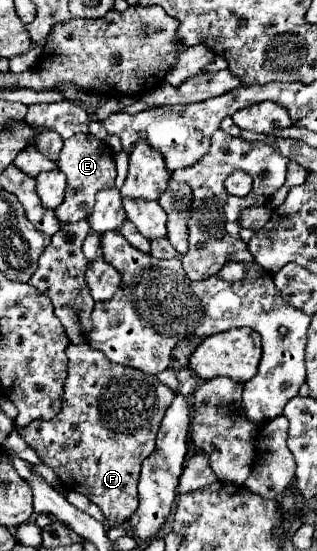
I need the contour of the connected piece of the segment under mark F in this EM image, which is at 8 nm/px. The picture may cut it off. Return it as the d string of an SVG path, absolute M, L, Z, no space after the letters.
M70 344L66 348L68 356L68 378L64 384L62 398L62 414L48 422L32 422L24 430L18 430L20 436L36 450L36 454L48 464L60 478L68 490L84 494L92 504L100 508L100 512L112 522L122 524L130 518L138 508L138 476L142 460L154 452L156 432L160 422L174 400L174 392L164 386L156 376L142 374L142 370L134 370L130 366L118 366L108 362L108 358L94 350L88 344Z

